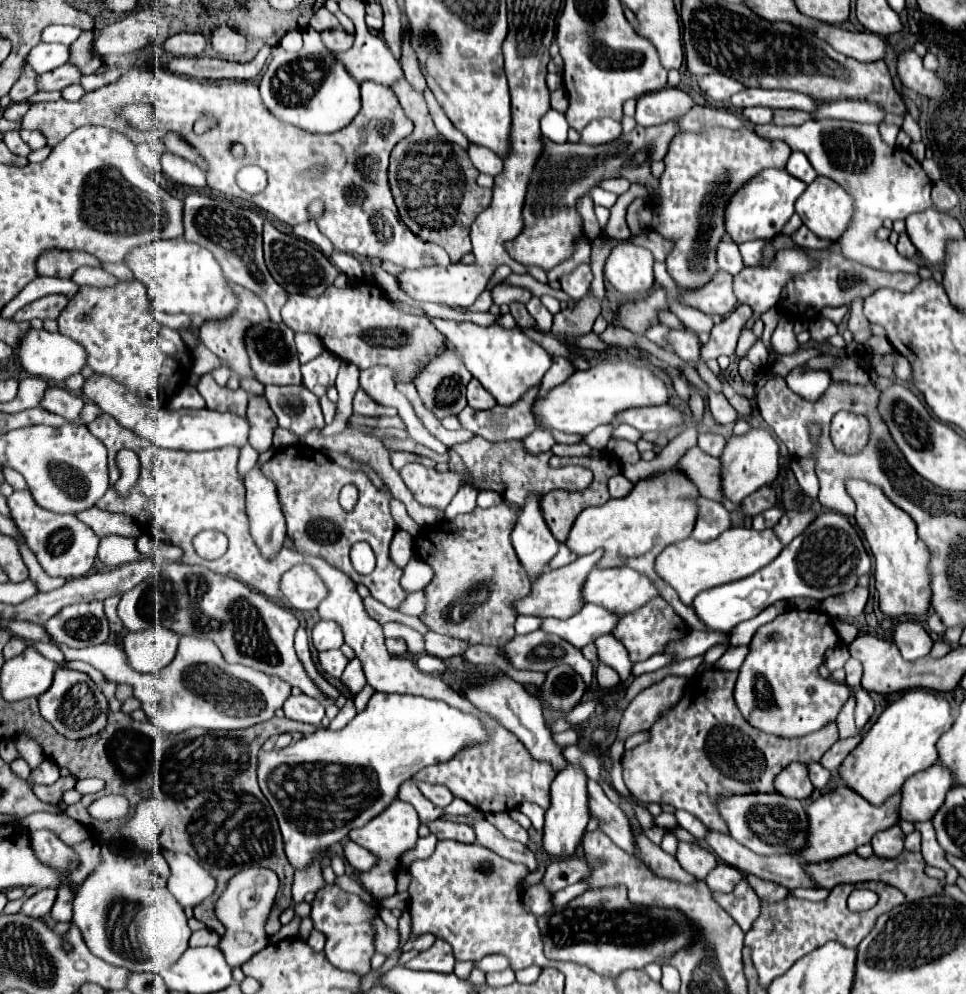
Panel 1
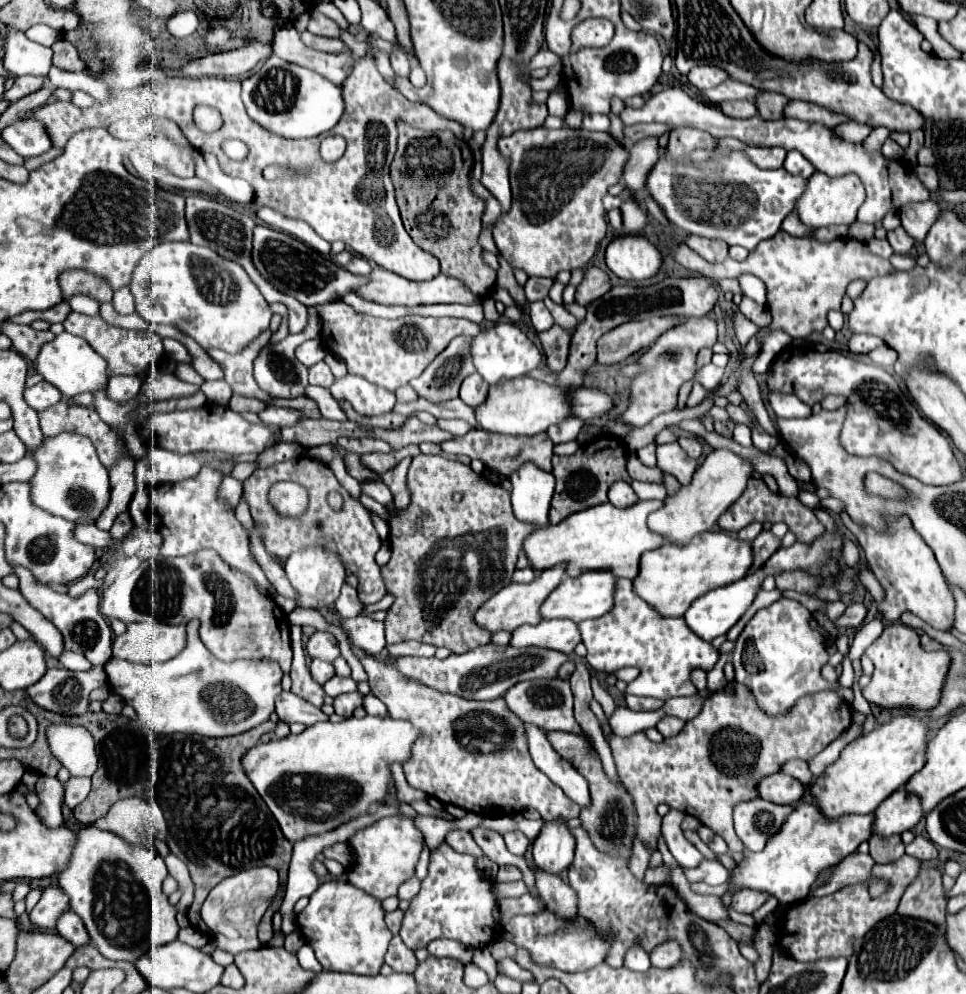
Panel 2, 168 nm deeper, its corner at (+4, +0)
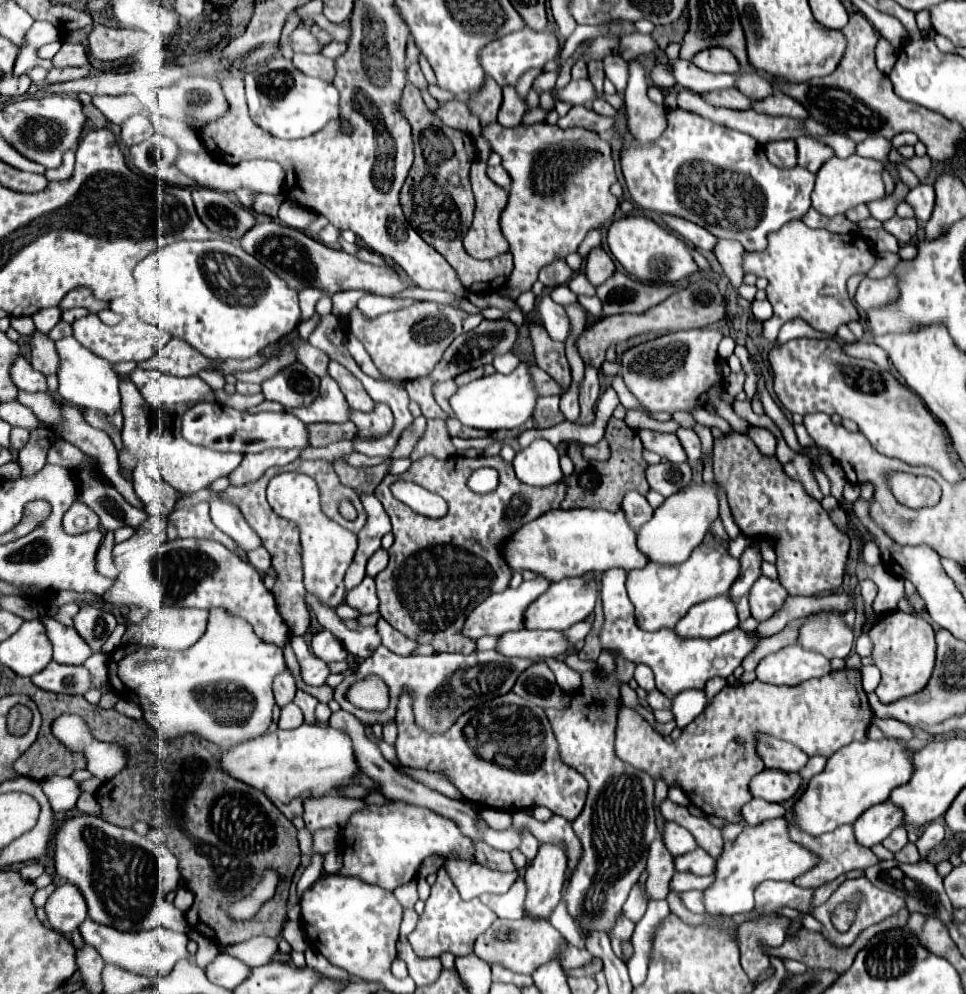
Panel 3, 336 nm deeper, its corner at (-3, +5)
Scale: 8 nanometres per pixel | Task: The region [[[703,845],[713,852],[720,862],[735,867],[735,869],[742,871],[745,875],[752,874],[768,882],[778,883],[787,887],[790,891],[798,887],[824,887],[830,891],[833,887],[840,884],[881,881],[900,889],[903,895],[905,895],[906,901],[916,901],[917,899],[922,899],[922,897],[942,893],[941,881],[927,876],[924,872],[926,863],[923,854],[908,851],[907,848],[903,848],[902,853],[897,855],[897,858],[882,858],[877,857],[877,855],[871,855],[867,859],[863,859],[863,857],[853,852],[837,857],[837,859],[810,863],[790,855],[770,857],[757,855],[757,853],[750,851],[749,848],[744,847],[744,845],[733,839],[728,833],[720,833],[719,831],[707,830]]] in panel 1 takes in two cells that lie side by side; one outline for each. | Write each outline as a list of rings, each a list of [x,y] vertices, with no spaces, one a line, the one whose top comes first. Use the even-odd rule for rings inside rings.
[[[707,830],[703,845],[713,852],[720,862],[735,867],[735,869],[742,871],[745,875],[752,874],[768,882],[778,883],[787,887],[790,891],[793,891],[793,889],[795,890],[798,887],[815,887],[814,881],[809,879],[807,872],[800,864],[801,859],[799,859],[799,857],[790,855],[766,857],[763,855],[757,855],[757,853],[750,851],[749,848],[744,847],[744,845],[741,845],[741,843],[733,839],[728,833],[720,833],[719,831],[713,830]]]
[[[903,848],[902,853],[897,855],[897,858],[882,858],[877,857],[877,855],[871,855],[867,859],[863,859],[863,857],[853,852],[842,855],[842,857],[837,857],[837,859],[820,861],[819,863],[810,863],[801,860],[800,864],[807,872],[809,879],[814,881],[816,888],[824,887],[829,891],[840,884],[881,881],[900,889],[903,895],[905,895],[906,901],[916,901],[917,899],[922,899],[922,897],[942,893],[941,881],[927,876],[924,872],[926,863],[923,854],[908,851],[907,848]]]

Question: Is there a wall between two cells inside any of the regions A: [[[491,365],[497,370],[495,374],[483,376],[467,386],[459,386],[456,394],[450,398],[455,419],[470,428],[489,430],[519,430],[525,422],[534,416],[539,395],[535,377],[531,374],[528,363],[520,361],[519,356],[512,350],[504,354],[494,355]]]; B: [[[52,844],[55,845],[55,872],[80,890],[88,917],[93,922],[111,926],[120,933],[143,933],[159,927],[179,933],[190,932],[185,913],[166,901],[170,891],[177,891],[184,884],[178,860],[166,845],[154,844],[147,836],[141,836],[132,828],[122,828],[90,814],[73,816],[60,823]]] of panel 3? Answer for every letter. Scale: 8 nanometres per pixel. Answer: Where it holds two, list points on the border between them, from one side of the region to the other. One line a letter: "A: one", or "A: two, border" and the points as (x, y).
A: two, border (519, 360), (517, 366), (512, 371), (508, 373), (497, 372)
B: one

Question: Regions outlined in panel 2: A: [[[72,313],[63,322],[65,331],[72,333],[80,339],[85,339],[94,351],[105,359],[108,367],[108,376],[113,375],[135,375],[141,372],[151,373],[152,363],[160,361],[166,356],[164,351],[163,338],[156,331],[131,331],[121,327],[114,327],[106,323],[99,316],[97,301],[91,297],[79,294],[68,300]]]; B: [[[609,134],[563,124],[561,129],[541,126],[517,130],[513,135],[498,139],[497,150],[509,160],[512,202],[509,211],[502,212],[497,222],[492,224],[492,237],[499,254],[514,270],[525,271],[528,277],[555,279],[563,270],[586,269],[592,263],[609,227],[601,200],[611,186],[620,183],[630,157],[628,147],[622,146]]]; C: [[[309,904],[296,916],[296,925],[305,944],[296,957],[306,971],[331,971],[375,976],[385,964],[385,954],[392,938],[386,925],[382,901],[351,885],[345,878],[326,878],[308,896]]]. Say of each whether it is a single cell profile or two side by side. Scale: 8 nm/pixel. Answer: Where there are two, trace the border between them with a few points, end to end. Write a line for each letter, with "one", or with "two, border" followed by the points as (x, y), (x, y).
A: two, border (72, 311), (85, 314), (98, 316)
B: one
C: two, border (305, 944), (311, 948), (314, 957), (323, 969)

